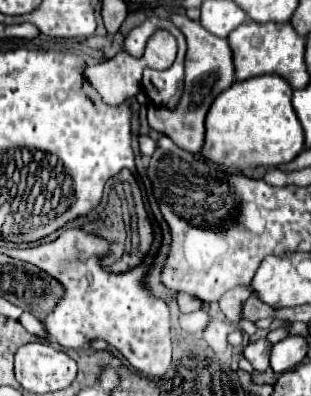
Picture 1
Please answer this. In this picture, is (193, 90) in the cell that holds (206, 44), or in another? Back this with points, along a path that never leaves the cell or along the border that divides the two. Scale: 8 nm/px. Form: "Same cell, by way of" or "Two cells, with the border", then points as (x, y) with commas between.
Same cell, by way of (215, 70)

